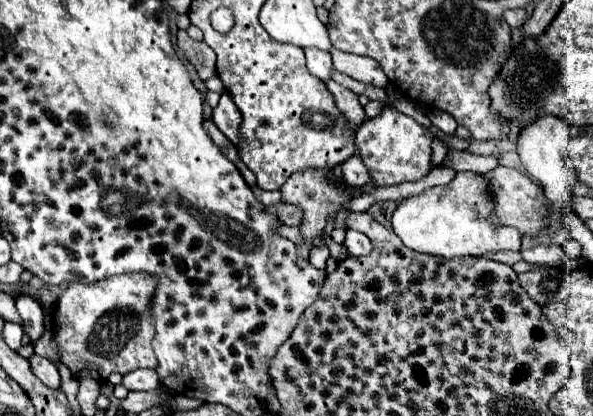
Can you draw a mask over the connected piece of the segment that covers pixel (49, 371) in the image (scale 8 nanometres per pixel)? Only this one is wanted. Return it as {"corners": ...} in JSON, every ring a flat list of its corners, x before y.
{"corners":[[32,354,28,360,30,360,30,364,32,364,32,372,34,372,46,386,50,386,50,388,58,388,58,386,60,386,60,374,58,374,56,366,54,366,50,360,46,360,46,358,38,356,38,354]]}

